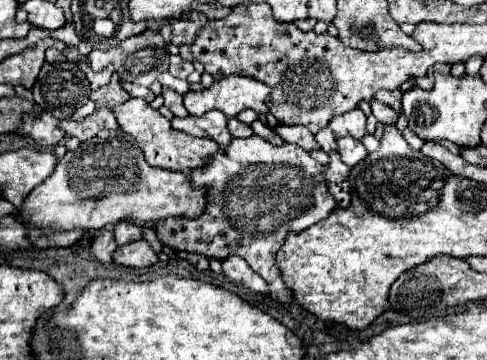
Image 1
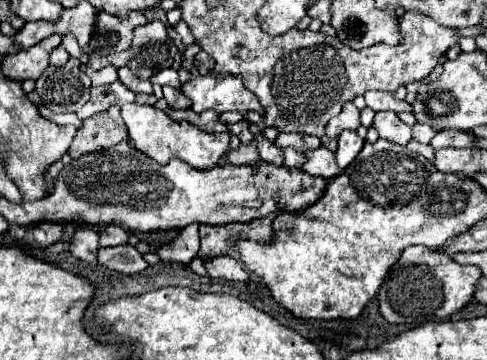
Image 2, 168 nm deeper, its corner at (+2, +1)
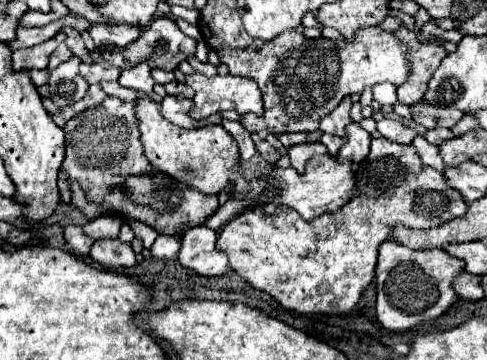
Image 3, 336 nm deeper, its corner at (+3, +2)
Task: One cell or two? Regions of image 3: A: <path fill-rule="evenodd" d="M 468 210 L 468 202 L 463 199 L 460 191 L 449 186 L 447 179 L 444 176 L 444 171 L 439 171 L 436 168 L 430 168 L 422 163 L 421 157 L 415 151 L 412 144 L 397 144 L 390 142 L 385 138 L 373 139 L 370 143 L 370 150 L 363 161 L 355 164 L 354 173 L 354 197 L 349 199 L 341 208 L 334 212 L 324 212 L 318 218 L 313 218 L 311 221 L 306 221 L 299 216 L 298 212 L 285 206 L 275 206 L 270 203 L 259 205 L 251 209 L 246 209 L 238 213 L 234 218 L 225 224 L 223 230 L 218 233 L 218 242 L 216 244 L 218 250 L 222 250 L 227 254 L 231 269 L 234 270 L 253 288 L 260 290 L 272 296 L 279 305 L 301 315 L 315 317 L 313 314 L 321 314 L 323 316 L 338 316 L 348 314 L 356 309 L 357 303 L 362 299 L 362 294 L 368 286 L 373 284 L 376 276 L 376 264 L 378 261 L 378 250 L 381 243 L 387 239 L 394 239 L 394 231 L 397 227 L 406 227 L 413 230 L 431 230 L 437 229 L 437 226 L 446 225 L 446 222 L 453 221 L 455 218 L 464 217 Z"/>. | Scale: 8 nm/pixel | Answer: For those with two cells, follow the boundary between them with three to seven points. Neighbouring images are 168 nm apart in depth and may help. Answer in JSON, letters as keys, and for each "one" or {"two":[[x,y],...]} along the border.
{"A":"one"}

